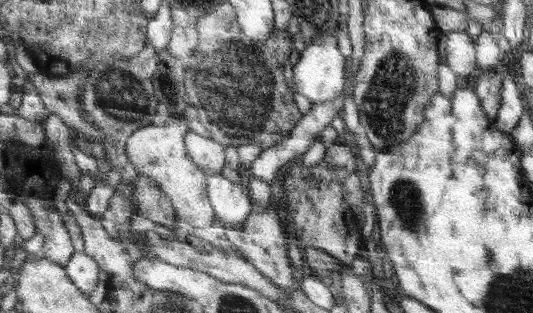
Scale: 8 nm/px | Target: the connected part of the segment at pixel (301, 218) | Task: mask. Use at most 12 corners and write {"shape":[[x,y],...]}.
{"shape":[[339,141],[320,163],[284,172],[300,245],[322,249],[351,274],[361,227],[342,199],[356,173]]}

